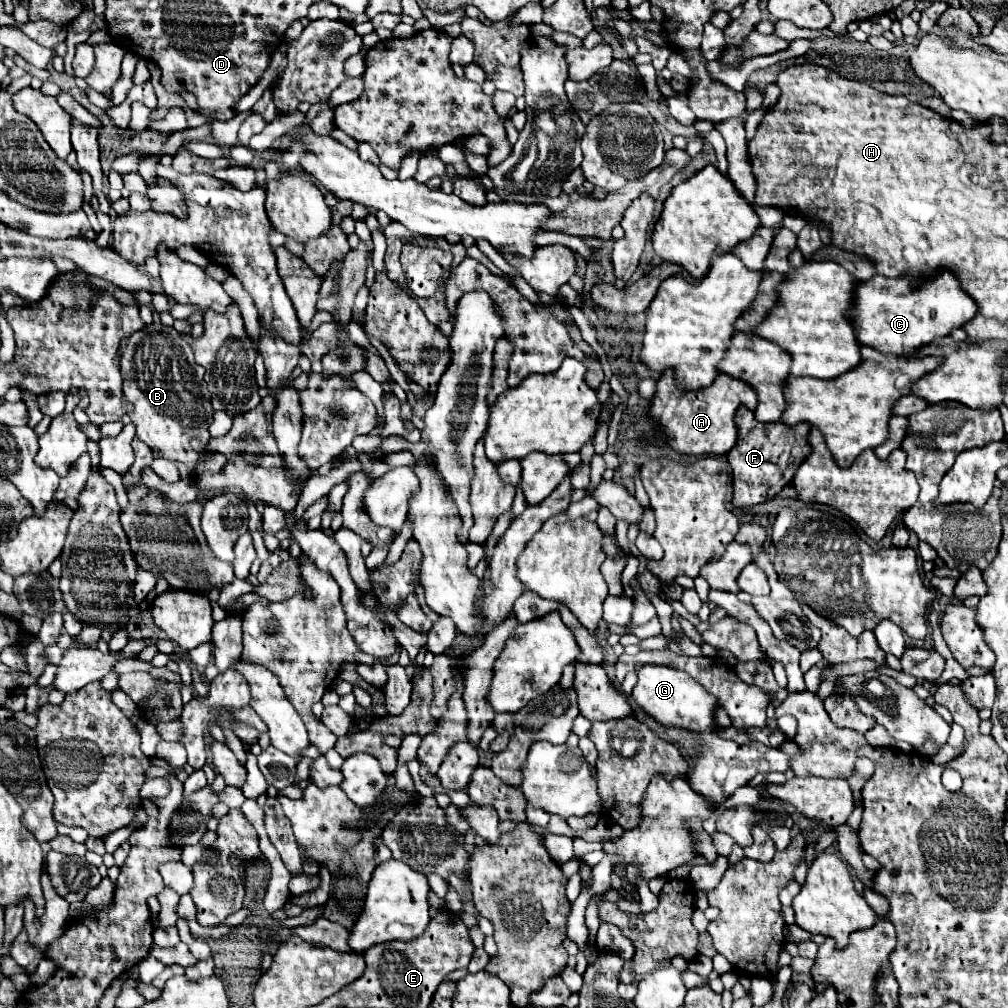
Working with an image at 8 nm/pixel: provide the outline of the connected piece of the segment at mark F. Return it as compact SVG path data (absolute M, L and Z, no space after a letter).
M739 407L735 415L735 425L739 431L739 439L735 447L729 451L727 461L733 471L733 507L743 509L757 503L765 503L773 499L785 485L791 483L797 467L807 459L811 447L807 443L809 425L783 425L783 423L759 423L747 407Z

